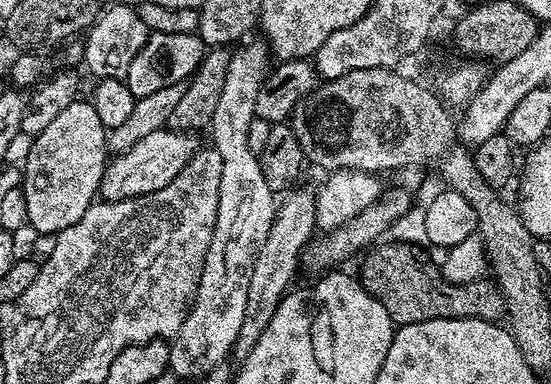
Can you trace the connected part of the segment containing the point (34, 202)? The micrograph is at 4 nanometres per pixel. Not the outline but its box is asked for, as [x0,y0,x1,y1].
[22,100,109,234]

